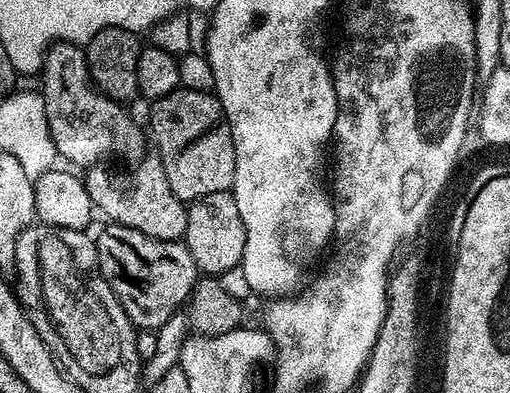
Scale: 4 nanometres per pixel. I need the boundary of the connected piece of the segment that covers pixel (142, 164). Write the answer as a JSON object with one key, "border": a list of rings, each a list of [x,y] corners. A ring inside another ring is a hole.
{"border":[[[143,156],[130,168],[132,170],[106,170],[106,165],[96,164],[86,171],[85,181],[91,197],[92,207],[99,210],[116,226],[128,226],[137,232],[145,232],[145,236],[153,236],[157,240],[178,242],[182,239],[187,227],[187,206],[173,192],[171,179],[167,176],[167,167],[158,156]]]}

